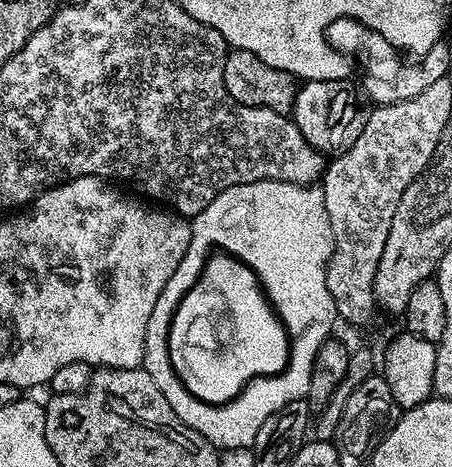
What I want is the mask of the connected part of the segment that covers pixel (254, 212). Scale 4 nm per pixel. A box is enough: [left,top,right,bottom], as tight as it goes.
[143,180,338,449]

